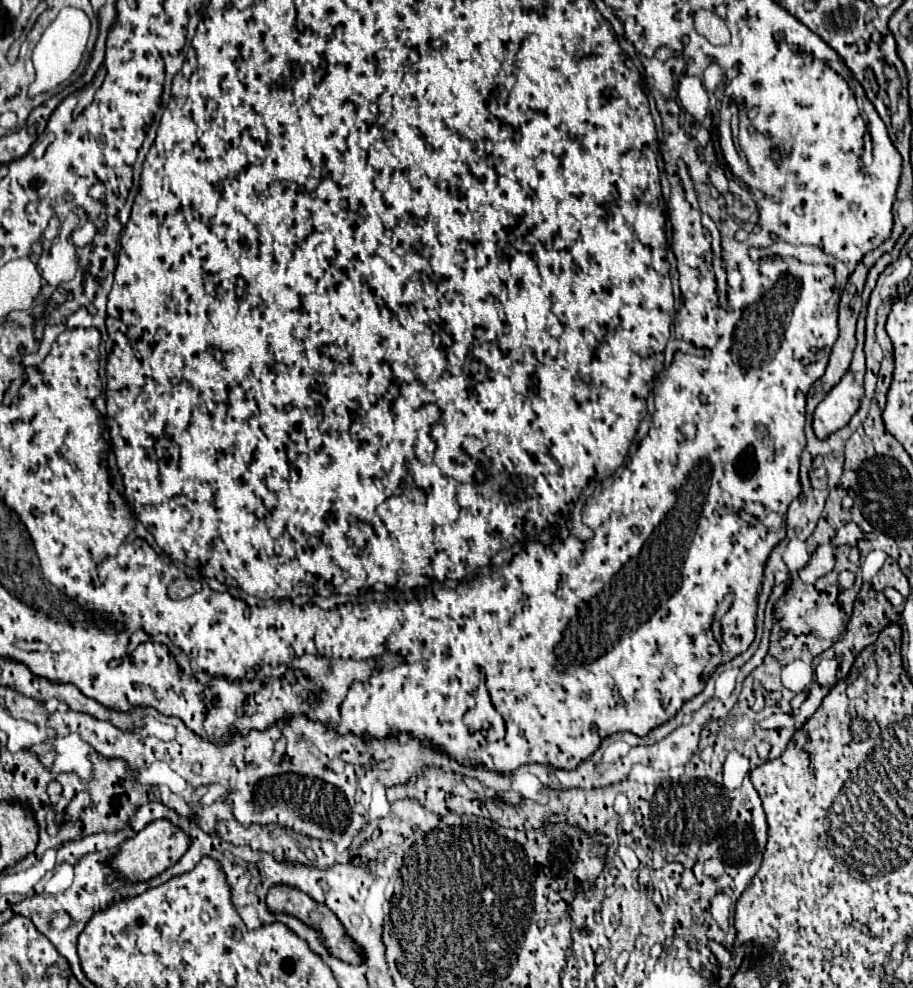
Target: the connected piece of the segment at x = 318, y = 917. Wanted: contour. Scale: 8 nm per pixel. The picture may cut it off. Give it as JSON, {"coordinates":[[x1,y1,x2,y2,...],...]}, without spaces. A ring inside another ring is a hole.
{"coordinates":[[279,885,275,889,271,889,271,893,267,895,267,909,271,913,285,913,285,915,293,915,297,919,301,919,307,927,315,929,321,937,321,943,323,947,337,959,345,961,345,963,351,963,351,965,359,965,363,961,361,953,355,949,355,945,345,937,343,933,343,925,339,923,339,919,325,907,325,905,319,905,315,901,311,901,311,897,307,897,305,893,299,893,297,889,287,889,285,885]]}

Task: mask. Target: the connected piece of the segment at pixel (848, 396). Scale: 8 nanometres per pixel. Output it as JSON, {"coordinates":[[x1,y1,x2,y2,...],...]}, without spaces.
{"coordinates":[[859,343,855,349,851,369,815,409,813,431,817,439,827,439,831,433,847,425,847,421,855,415,855,411,859,409,859,401,863,397,863,375,865,375,865,353,863,345]]}

